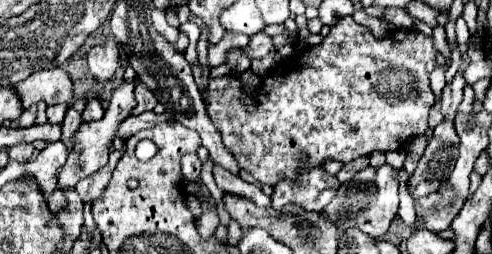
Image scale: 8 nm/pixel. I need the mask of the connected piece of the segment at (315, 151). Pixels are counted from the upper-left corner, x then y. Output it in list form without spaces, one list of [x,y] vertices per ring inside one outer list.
[[[345,16],[331,26],[319,46],[293,54],[273,70],[253,96],[241,94],[241,82],[237,78],[209,80],[207,114],[221,132],[221,140],[235,156],[237,164],[261,184],[275,186],[279,180],[299,174],[301,152],[307,154],[311,166],[321,166],[325,160],[351,162],[373,150],[401,150],[411,138],[423,134],[429,110],[435,102],[429,74],[437,68],[437,56],[439,50],[433,44],[433,36],[425,36],[417,30],[403,30],[401,40],[393,34],[375,38],[369,28]]]

